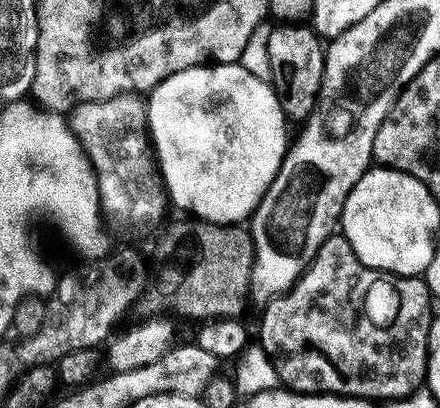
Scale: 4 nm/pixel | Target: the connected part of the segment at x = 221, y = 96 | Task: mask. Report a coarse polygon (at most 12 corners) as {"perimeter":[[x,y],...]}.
{"perimeter":[[243,64],[146,99],[170,205],[243,224],[289,149],[275,88]]}

